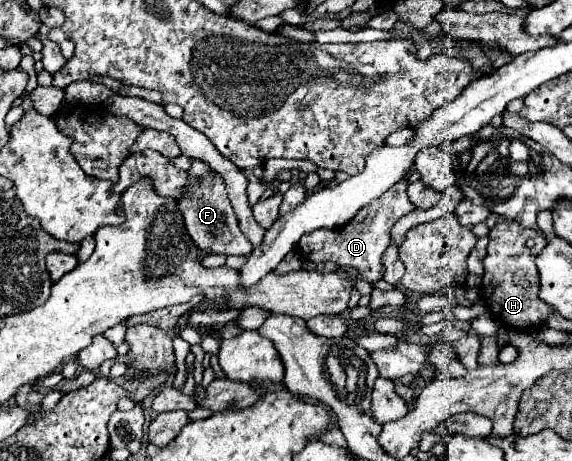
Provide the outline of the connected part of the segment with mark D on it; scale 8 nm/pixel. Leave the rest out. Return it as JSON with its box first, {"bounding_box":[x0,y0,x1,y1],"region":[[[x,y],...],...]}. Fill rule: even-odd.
{"bounding_box":[298,182,416,284],"region":[[[398,182],[388,192],[384,192],[378,200],[374,200],[362,208],[356,214],[356,218],[352,218],[346,226],[332,228],[332,230],[320,228],[312,234],[306,234],[300,238],[298,248],[314,264],[332,260],[332,262],[340,264],[342,268],[356,268],[360,272],[362,280],[366,280],[368,284],[374,284],[374,282],[382,280],[382,276],[384,276],[384,266],[382,266],[380,258],[382,258],[384,250],[388,248],[392,226],[396,224],[396,220],[400,220],[402,216],[406,216],[412,210],[416,210],[416,206],[406,198],[406,182]]]}

